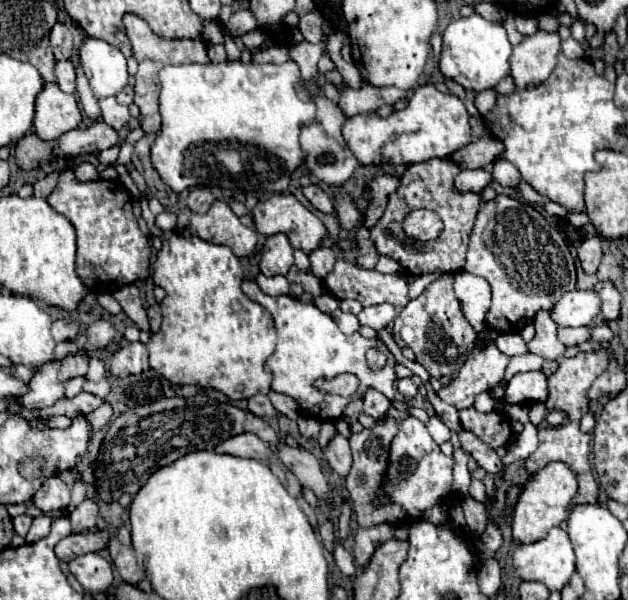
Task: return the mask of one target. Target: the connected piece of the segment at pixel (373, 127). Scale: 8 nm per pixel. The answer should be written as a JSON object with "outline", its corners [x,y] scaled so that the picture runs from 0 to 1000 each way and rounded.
{"outline":[[[689,142],[664,145],[648,178],[626,185],[619,195],[604,195],[597,185],[565,192],[546,208],[546,228],[578,278],[600,275],[654,275],[689,262],[712,262],[753,235],[747,215],[747,188],[737,168],[725,158],[696,152]]]}

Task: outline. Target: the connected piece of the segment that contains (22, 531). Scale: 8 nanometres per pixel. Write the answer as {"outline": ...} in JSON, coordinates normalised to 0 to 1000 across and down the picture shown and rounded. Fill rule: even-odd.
{"outline":[[[30,858],[30,862],[24,862],[21,865],[21,885],[27,888],[27,892],[33,892],[33,895],[40,895],[43,892],[43,885],[46,885],[46,875],[49,875],[49,862],[43,862],[43,858]]]}

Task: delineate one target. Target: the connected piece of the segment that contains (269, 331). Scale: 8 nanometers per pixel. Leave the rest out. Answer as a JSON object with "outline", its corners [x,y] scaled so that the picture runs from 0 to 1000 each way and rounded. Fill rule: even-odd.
{"outline":[[[263,385],[260,412],[253,415],[244,438],[244,468],[266,485],[263,498],[256,502],[256,548],[253,555],[240,558],[234,572],[237,608],[253,625],[272,638],[317,642],[355,652],[371,668],[396,665],[409,655],[428,655],[435,625],[422,618],[422,602],[438,585],[435,528],[412,505],[387,492],[387,448],[365,412],[330,405],[317,395],[291,395],[279,385]]]}

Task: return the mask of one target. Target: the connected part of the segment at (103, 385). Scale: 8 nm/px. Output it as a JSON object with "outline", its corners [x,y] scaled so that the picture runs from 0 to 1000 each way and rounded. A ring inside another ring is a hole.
{"outline":[[[167,628],[167,632],[161,632],[158,638],[145,638],[145,635],[139,635],[135,642],[132,642],[132,652],[142,652],[142,655],[148,655],[148,658],[158,658],[161,665],[174,655],[174,632]]]}

